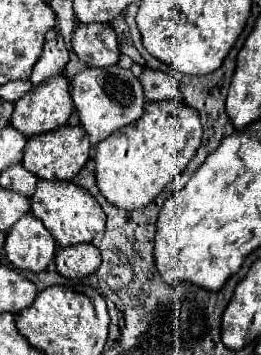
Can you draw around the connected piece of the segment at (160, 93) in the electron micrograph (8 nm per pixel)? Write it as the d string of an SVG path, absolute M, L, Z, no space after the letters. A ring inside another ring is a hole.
M145 68L143 74L139 76L139 80L143 84L143 90L145 90L147 100L151 100L151 102L173 100L173 98L181 100L179 86L171 80L171 74L167 74L167 72Z

